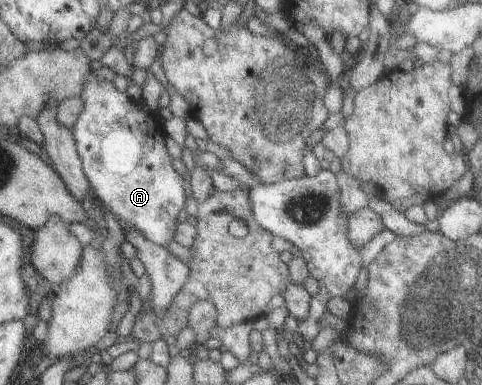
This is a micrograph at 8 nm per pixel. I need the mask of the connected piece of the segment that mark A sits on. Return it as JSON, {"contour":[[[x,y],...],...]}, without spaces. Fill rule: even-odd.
{"contour":[[[94,73],[83,83],[80,97],[83,99],[83,109],[70,131],[82,173],[90,186],[90,194],[98,205],[107,208],[117,219],[121,231],[135,229],[143,239],[164,246],[173,240],[176,218],[185,206],[186,192],[183,177],[173,169],[172,158],[165,149],[165,132],[159,122],[160,117],[145,110],[141,99],[134,101],[125,92],[117,91],[111,82],[97,79]]]}

